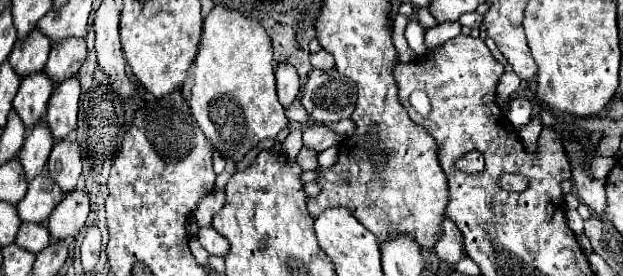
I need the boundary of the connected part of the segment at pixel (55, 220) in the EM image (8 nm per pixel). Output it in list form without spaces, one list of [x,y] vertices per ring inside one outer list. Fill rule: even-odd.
[[[74,190],[54,208],[48,218],[48,232],[54,240],[72,240],[84,228],[90,200],[84,190]]]

